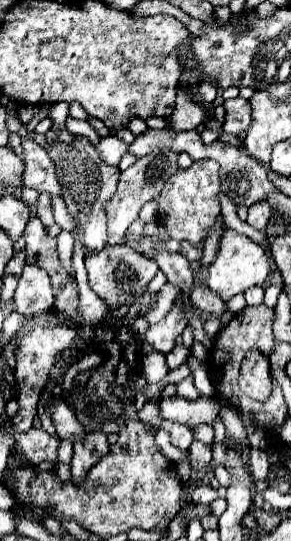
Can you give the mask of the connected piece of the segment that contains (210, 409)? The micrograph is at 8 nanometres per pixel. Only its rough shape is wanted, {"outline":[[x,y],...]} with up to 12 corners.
{"outline":[[179,395],[161,401],[163,419],[189,427],[213,425],[215,399],[189,401]]}

